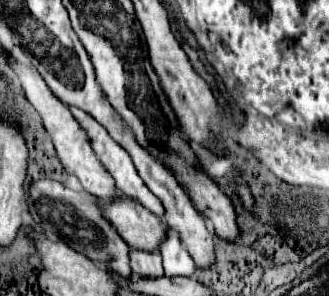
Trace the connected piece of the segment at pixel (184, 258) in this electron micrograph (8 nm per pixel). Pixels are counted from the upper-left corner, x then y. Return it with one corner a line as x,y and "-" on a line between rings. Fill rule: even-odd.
168,229
164,243
160,243
160,253
164,257
164,271
166,277
190,277
196,271
196,265
192,263
192,257
188,251
184,251
184,245
180,243
180,237

